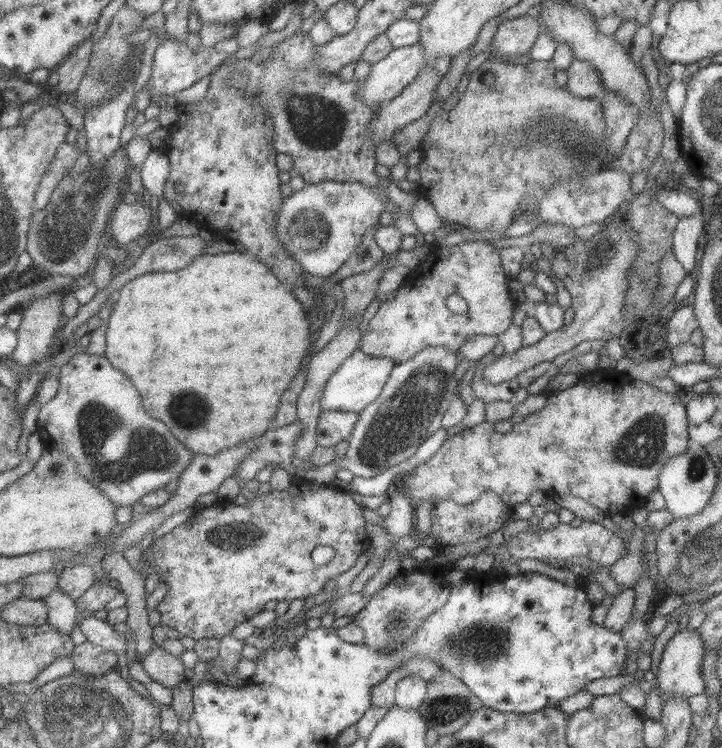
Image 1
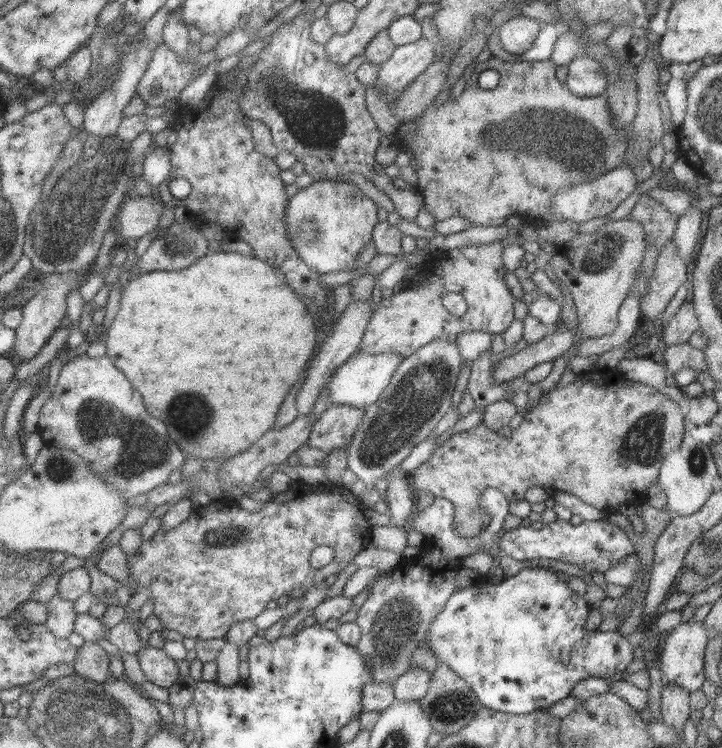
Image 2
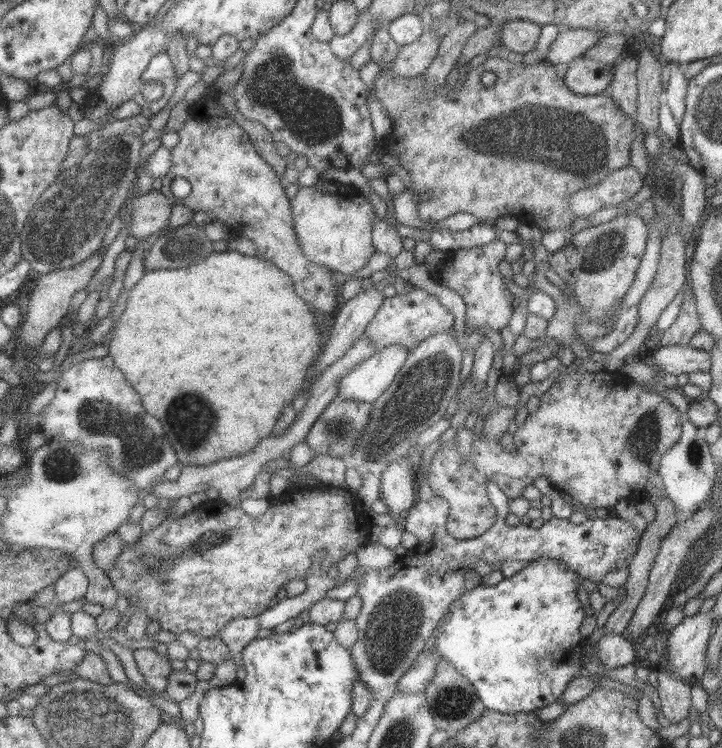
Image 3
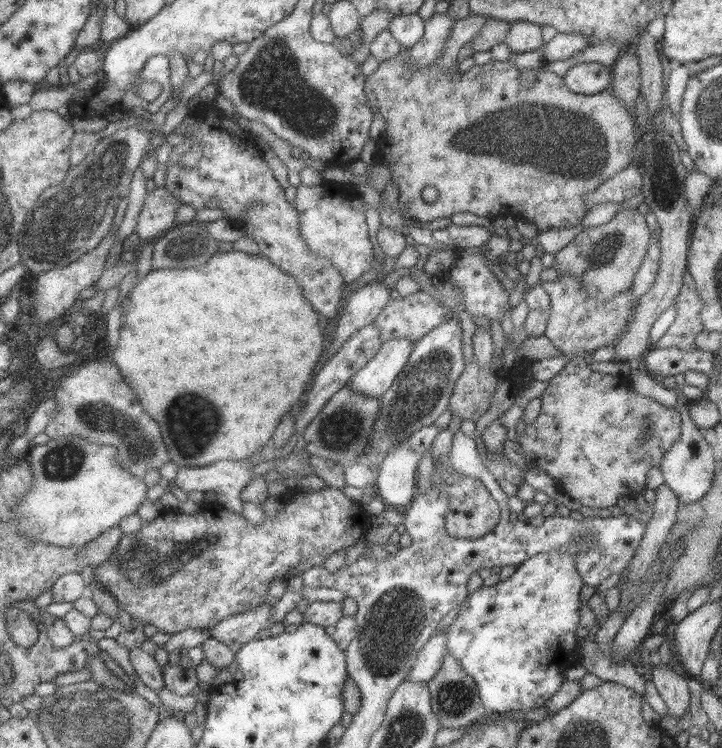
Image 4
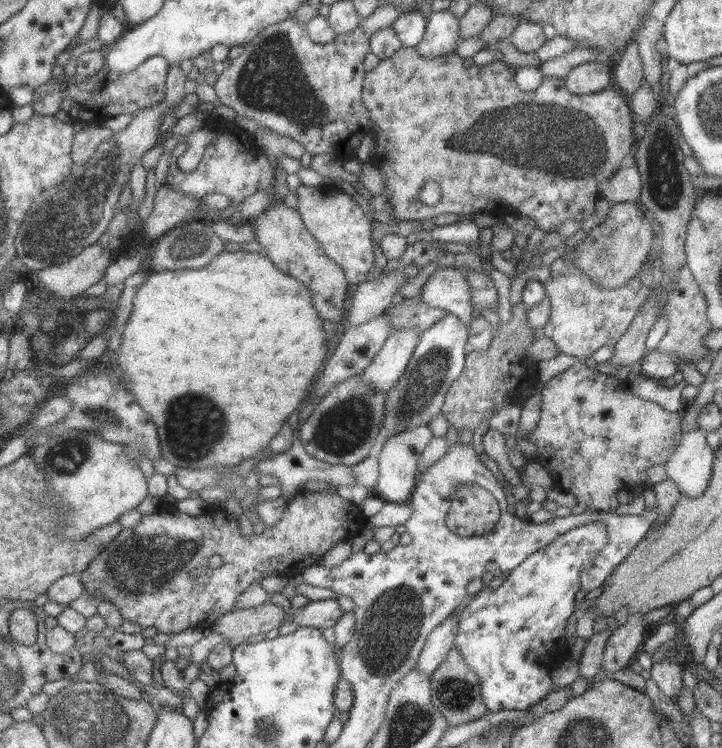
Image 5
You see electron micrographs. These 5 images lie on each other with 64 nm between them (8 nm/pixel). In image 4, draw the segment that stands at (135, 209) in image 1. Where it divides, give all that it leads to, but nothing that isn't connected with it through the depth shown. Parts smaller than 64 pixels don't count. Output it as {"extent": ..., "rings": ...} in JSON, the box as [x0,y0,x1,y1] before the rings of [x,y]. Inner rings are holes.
{"extent":[135,187,183,243],"rings":[[[164,187],[147,191],[135,225],[135,233],[141,243],[155,239],[155,236],[163,234],[177,224],[175,213],[182,204],[183,202],[173,198]]]}

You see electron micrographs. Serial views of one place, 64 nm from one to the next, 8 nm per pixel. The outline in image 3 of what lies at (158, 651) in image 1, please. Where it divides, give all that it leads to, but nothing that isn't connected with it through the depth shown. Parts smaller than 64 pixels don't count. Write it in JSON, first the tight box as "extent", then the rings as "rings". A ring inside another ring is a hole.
{"extent":[132,645,172,693],"rings":[[[153,645],[133,650],[132,655],[135,659],[132,665],[133,669],[143,675],[145,683],[153,689],[153,692],[163,693],[167,686],[167,676],[172,670],[168,659],[155,653]]]}

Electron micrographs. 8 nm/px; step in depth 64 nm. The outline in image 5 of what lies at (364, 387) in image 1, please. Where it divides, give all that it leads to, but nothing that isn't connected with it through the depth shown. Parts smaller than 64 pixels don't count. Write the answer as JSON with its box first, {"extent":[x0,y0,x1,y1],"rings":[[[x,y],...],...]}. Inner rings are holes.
{"extent":[360,329,419,392],"rings":[[[404,329],[390,333],[384,340],[380,352],[360,373],[361,380],[369,384],[375,392],[387,392],[404,374],[409,363],[419,333],[414,329]]]}

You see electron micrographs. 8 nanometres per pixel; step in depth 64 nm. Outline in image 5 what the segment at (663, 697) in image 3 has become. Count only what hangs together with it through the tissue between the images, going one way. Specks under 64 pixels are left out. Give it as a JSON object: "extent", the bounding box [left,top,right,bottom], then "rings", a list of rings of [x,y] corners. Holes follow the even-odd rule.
{"extent":[649,657,683,704],"rings":[[[662,657],[662,660],[651,663],[649,670],[651,680],[674,704],[677,704],[677,696],[683,690],[682,668],[683,664],[680,661],[671,662]]]}

